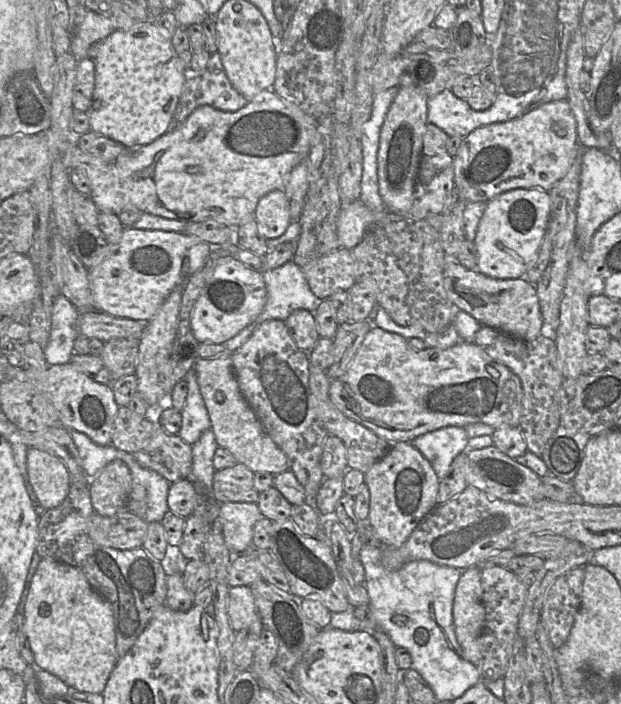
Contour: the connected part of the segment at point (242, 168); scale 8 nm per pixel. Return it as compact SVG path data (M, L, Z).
M269 89L259 93L251 101L248 101L242 109L236 112L221 111L208 105L200 106L192 112L178 129L167 132L148 145L124 150L114 162L106 162L101 158L84 153L77 144L66 149L62 155L62 161L70 170L80 168L85 171L90 181L91 191L89 196L94 201L99 212L118 215L127 205L133 205L143 213L149 213L167 219L183 222L215 220L229 227L239 227L248 220L254 218L256 206L263 196L274 190L284 190L291 171L302 161L306 160L308 156L310 148L313 145L317 124L318 120L305 114L294 105L284 101L272 89Z

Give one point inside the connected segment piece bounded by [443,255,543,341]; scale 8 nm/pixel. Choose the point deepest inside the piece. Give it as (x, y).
(512, 306)

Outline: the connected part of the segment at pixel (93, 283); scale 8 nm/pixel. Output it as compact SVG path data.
M124 228L120 241L116 244L108 243L105 259L89 270L92 307L118 318L149 321L170 293L183 288L188 279L205 265L211 250L212 246L207 242L183 232Z

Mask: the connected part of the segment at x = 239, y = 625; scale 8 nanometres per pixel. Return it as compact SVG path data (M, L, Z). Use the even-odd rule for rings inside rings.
M249 586L229 588L228 617L235 632L247 628L256 620L260 620L254 596Z

